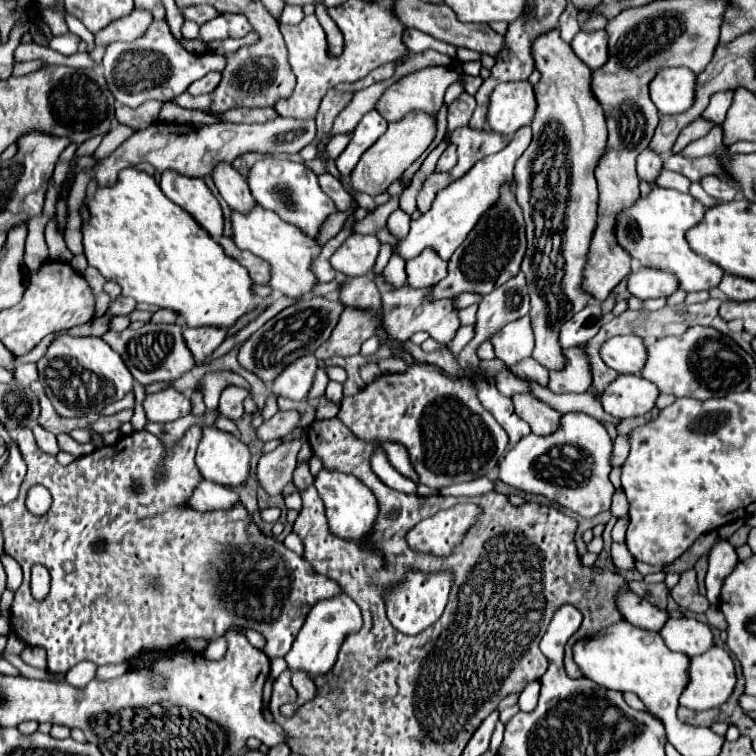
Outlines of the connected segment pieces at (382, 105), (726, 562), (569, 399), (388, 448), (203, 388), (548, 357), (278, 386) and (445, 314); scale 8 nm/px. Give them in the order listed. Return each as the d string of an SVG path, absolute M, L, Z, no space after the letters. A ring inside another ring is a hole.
M433 66L433 68L425 68L425 70L419 70L411 76L405 76L401 78L397 84L393 84L391 88L387 88L383 92L383 96L379 98L379 102L375 104L375 110L387 120L387 122L397 122L401 120L409 110L423 110L427 114L433 114L437 116L441 104L443 104L443 96L445 96L445 90L457 80L457 74L451 70L451 68L445 68L445 66Z
M717 542L709 552L709 572L707 572L707 598L711 604L719 602L721 582L739 562L735 548L729 542Z
M529 384L533 388L533 394L543 400L543 402L549 402L549 406L553 406L555 410L559 412L585 412L597 420L605 420L605 422L611 422L611 424L617 424L619 420L617 418L611 418L603 408L601 404L593 404L593 396L589 396L589 392L583 392L583 394L553 394L549 388L541 388L537 384Z
M389 442L377 444L377 446L381 446L381 450L387 454L391 466L397 472L401 472L403 476L407 476L407 478L411 478L411 480L417 482L417 476L415 476L415 470L413 470L411 462L409 462L409 454L405 452L405 446L401 446L401 444L389 444Z
M229 370L209 372L209 374L205 374L205 376L199 380L197 390L203 394L203 400L205 400L207 410L215 410L215 408L217 408L219 396L221 396L221 392L223 392L227 386L243 386L243 388L251 394L251 387L245 382L245 378L239 376L239 374L235 374L235 372L229 372Z
M559 28L547 32L547 36L539 36L539 40L533 42L533 60L535 68L541 72L541 80L535 84L537 114L531 122L533 140L515 164L515 194L527 222L527 254L523 258L521 270L527 278L527 288L531 296L529 316L535 332L533 358L547 370L561 370L561 366L565 366L565 356L563 348L559 346L557 332L561 330L561 324L565 320L569 320L591 302L591 296L581 290L581 274L589 242L597 226L599 192L593 170L607 146L607 124L603 108L591 92L591 68L585 66L575 56L571 46L561 40Z
M303 356L301 360L289 364L277 380L273 380L271 390L275 396L285 396L291 400L303 400L311 390L315 372L319 368L319 360L315 356Z
M403 286L403 288L389 288L385 290L381 296L383 296L383 304L385 304L385 320L383 320L383 330L385 330L385 336L389 340L397 340L397 342L407 342L415 332L419 330L425 330L431 334L431 338L443 346L447 346L461 322L457 318L457 312L453 308L453 300L437 300L437 302L429 302L425 300L427 294L429 294L431 288L421 288L421 290L415 290L411 286Z

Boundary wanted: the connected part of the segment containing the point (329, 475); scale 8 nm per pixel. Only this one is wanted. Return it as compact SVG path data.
M321 468L319 474L313 480L313 486L317 488L321 500L325 502L329 528L335 536L359 542L371 530L371 526L377 518L377 512L379 512L377 510L377 500L373 496L373 492L365 484L361 484L361 480L357 480L357 476L333 472L329 468Z

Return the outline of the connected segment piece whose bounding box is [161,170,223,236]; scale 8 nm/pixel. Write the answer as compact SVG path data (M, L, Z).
M165 170L161 176L161 190L171 202L189 212L211 236L223 234L221 206L201 178L189 178L179 172Z

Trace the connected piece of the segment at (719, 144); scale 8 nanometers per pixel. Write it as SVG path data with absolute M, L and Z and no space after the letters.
M713 126L709 134L691 142L683 150L683 156L689 156L689 158L699 158L699 156L707 156L707 154L715 154L719 158L725 158L727 148L723 146L723 128L721 126Z

